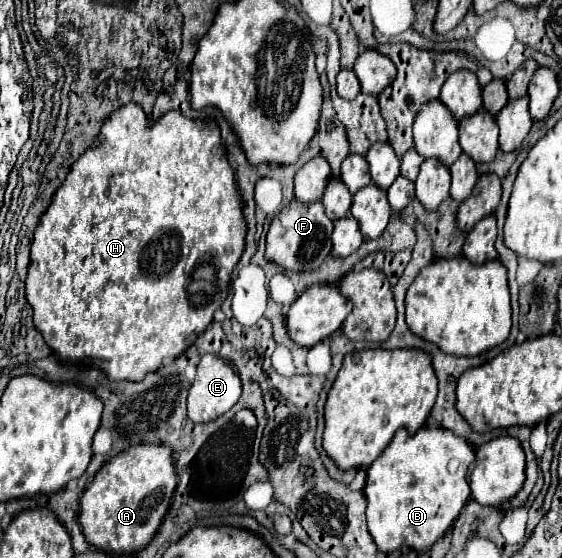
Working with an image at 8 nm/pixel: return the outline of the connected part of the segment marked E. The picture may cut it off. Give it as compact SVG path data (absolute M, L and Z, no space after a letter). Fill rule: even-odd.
M206 354L198 364L196 380L192 382L192 388L188 392L188 418L194 422L210 422L224 412L228 412L240 398L242 384L238 376L238 368L230 364L230 360L224 360L216 354Z

